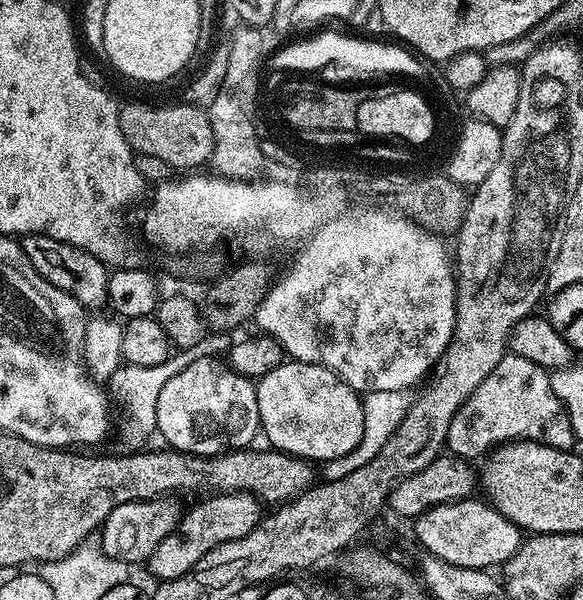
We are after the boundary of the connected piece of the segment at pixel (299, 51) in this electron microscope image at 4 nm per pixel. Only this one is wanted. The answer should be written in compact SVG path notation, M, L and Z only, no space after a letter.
M321 30L313 35L292 41L295 43L279 49L274 55L268 57L268 69L272 69L274 66L279 66L279 68L293 66L293 68L313 70L313 66L318 66L320 70L324 71L329 66L341 66L359 74L395 73L403 76L419 76L423 72L422 59L417 57L408 47L396 43L393 45L375 40L363 40L349 34L328 30Z

